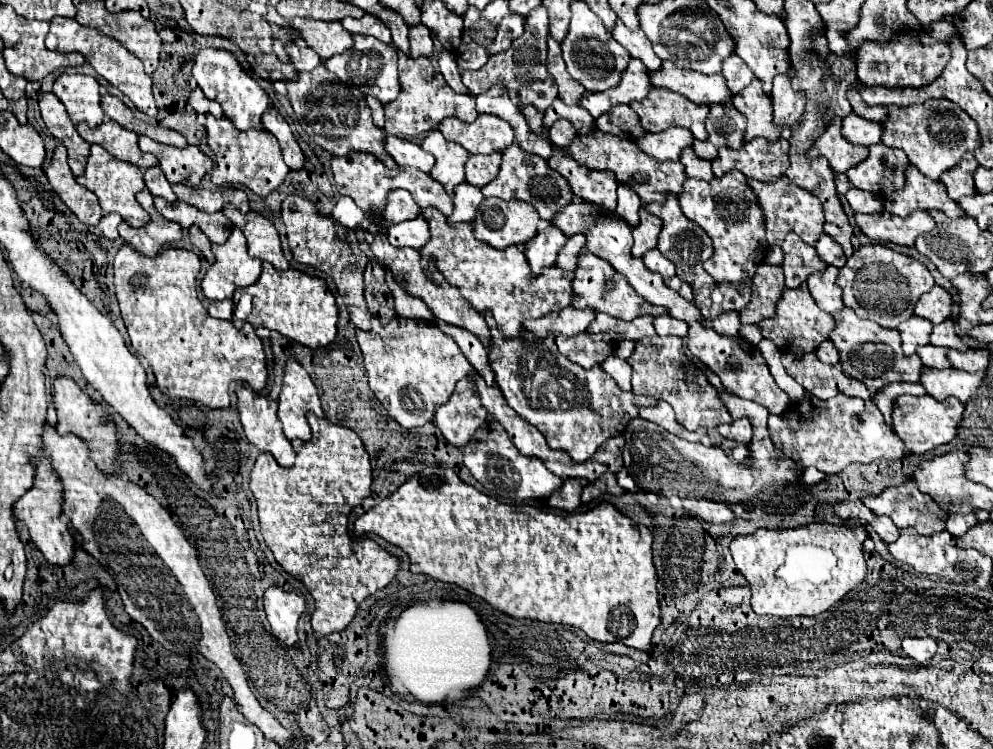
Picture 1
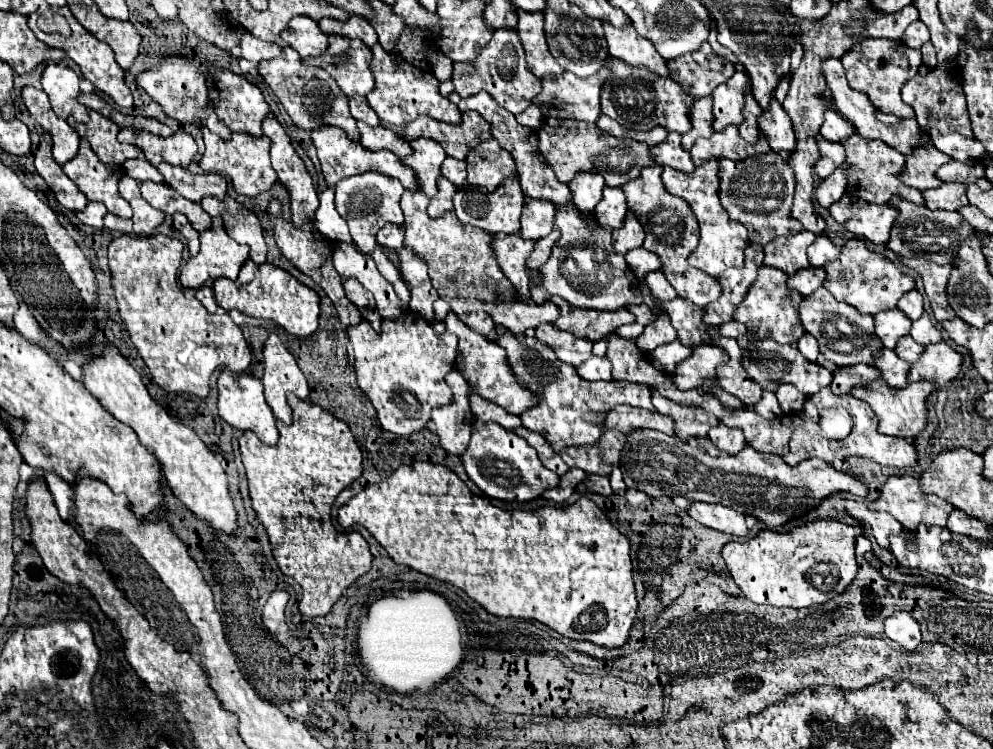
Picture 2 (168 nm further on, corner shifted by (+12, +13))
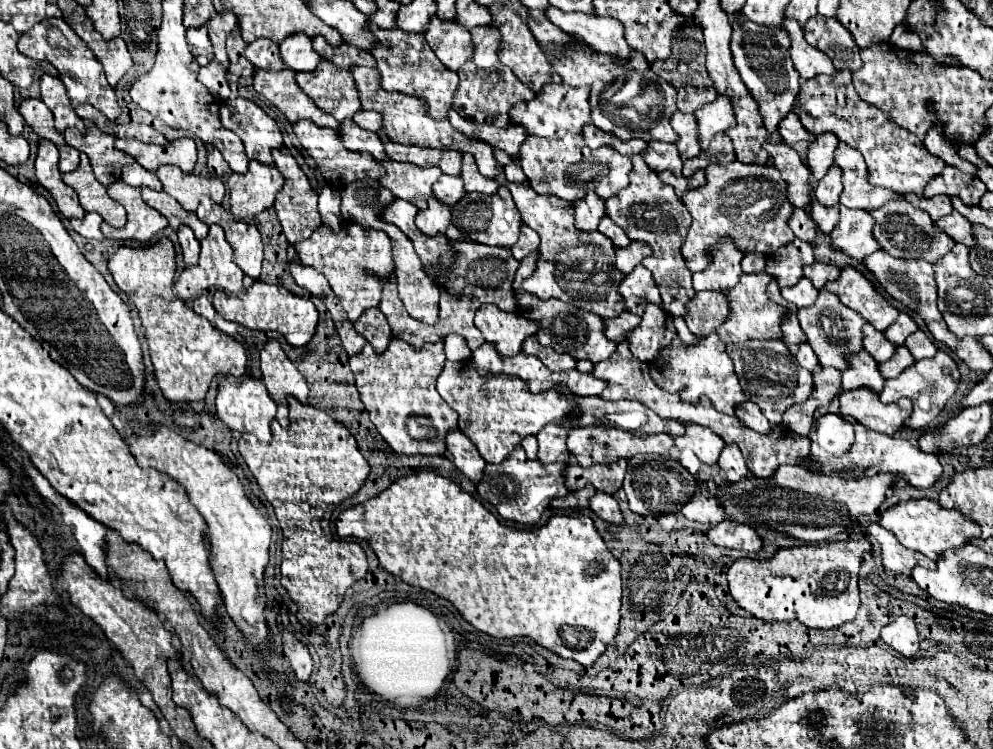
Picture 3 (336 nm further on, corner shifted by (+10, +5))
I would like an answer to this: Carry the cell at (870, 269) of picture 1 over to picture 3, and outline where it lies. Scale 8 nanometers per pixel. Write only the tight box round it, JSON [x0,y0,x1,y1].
[825,266,897,330]

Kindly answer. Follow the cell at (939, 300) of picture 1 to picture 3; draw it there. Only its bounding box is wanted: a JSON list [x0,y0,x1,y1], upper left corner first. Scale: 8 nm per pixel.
[883,314,917,346]

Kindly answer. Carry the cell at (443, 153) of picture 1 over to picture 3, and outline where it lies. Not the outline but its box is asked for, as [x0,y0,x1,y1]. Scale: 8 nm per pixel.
[379,160,441,210]

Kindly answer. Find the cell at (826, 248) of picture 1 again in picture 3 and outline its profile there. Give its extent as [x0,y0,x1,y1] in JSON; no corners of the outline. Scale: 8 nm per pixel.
[803,262,841,290]

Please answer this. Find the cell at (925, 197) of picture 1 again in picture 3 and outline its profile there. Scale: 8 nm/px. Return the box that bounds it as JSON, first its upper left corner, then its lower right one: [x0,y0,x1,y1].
[833,142,901,210]

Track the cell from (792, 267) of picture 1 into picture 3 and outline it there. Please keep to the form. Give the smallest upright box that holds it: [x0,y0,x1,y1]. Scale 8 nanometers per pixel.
[765,238,815,288]

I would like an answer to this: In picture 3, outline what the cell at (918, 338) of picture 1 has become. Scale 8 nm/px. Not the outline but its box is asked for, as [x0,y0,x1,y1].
[863,324,895,362]

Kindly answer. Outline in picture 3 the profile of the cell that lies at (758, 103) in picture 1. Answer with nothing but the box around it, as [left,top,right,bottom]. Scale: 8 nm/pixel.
[695,96,735,150]

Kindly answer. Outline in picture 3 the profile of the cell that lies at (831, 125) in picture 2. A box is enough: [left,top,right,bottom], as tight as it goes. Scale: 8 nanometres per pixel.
[805,134,839,180]

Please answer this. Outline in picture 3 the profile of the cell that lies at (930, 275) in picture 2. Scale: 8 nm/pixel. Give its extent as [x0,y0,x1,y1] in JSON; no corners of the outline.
[863,250,941,320]

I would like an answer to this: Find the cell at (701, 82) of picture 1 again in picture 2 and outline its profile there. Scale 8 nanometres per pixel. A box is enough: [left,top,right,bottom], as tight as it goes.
[603,24,671,78]

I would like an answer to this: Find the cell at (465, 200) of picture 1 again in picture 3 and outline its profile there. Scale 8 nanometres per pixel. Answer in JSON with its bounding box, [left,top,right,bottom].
[415,196,451,238]

